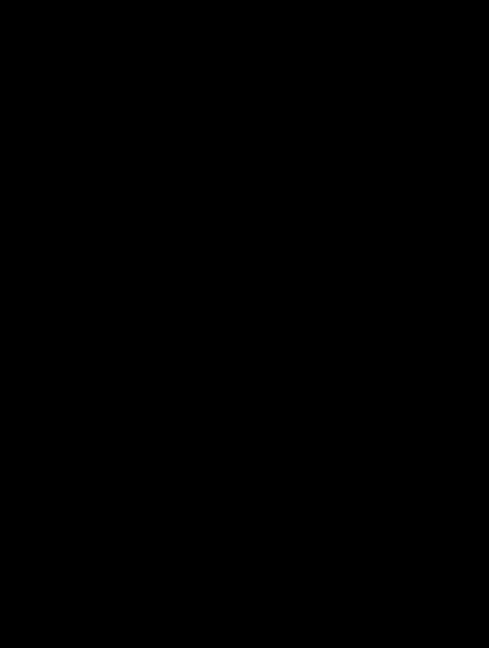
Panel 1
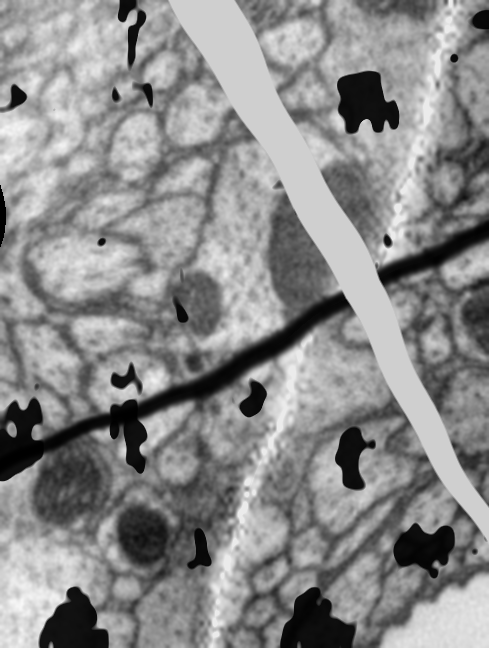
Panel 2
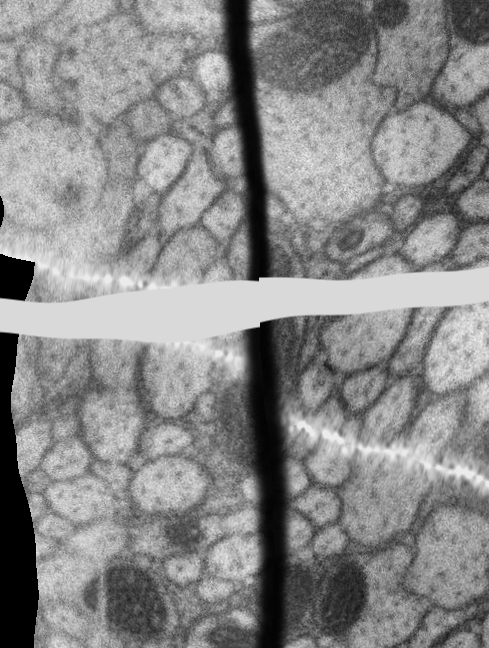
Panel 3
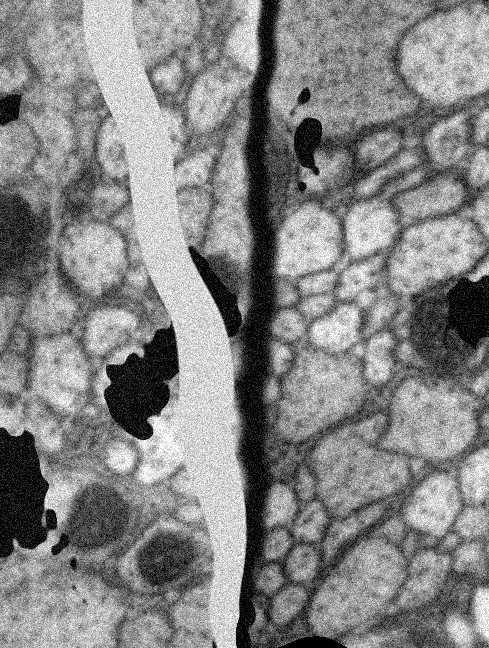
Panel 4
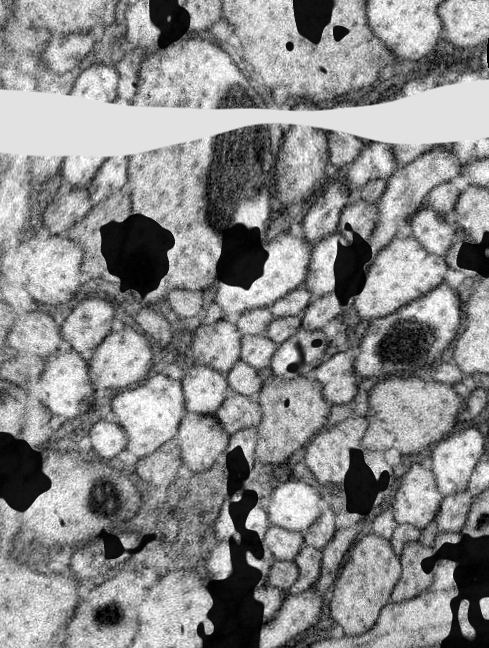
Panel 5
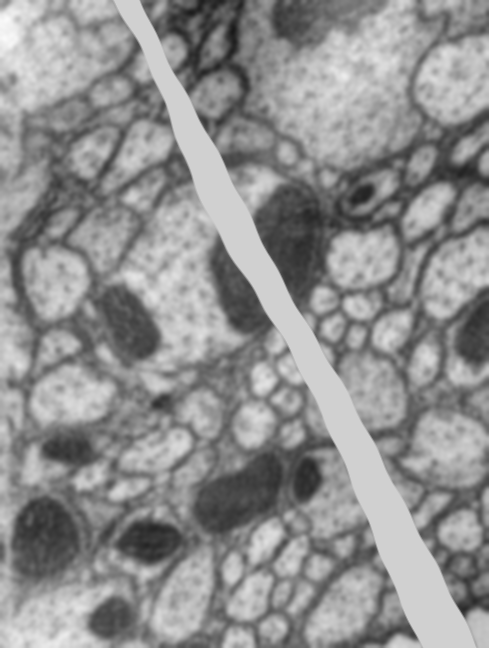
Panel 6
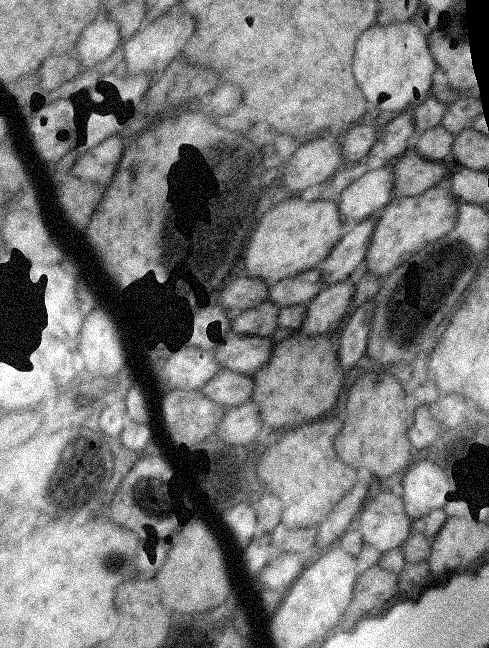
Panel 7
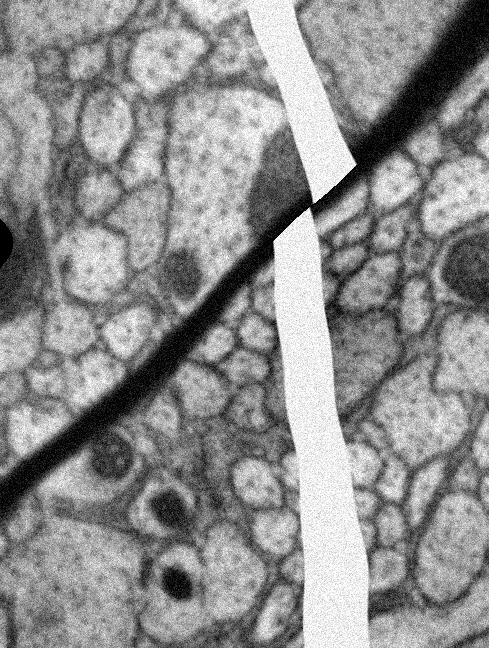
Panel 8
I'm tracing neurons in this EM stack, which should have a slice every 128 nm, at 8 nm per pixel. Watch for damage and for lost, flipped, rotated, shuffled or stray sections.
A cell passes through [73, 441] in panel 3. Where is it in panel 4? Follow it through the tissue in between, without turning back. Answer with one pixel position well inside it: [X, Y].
[6, 374]

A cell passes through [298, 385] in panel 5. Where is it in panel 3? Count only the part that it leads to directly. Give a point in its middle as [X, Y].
[381, 501]

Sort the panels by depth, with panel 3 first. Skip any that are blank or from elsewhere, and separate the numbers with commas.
3, 6, 7, 2, 4, 8, 5

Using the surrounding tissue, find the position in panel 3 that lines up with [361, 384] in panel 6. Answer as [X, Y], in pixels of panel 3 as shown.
[368, 495]

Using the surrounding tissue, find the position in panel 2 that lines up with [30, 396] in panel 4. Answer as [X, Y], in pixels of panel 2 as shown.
[29, 384]

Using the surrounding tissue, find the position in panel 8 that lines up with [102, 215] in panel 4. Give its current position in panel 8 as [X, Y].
[98, 222]

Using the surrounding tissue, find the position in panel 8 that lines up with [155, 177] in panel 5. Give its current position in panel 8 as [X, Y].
[194, 175]

